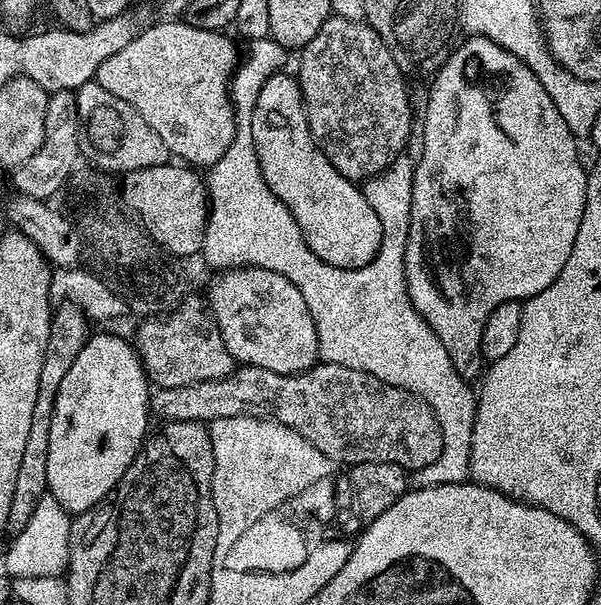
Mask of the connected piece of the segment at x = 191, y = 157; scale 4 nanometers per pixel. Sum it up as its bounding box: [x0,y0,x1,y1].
[95,19,238,167]

